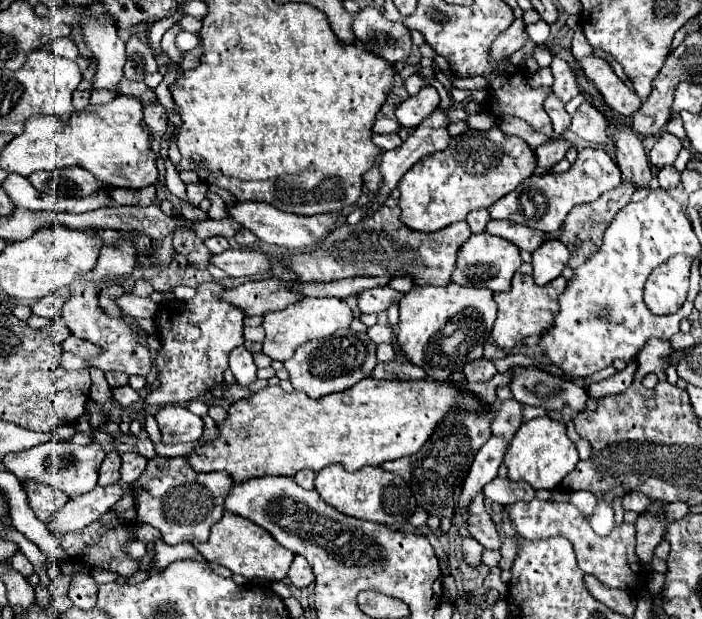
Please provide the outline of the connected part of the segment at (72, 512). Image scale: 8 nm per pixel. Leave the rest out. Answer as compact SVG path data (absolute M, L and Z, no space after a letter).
M106 485L106 487L94 487L90 493L72 497L54 517L54 521L48 525L54 535L64 531L78 531L86 525L98 521L106 511L114 507L114 503L122 497L124 489L120 485Z

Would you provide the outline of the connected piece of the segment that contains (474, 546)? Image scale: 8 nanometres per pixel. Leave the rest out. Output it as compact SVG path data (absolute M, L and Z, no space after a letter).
M472 537L462 539L462 557L470 567L478 567L480 565L480 557L482 557L484 547L478 545L478 541L474 541Z

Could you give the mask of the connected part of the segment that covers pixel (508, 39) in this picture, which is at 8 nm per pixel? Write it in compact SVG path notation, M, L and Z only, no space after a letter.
M516 19L506 31L502 31L494 43L490 45L490 59L492 61L506 61L514 51L518 51L528 41L524 31L524 21Z

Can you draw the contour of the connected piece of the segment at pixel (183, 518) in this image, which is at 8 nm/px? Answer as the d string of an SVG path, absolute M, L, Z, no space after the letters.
M154 457L136 483L136 487L144 487L144 491L136 495L138 521L156 527L168 545L206 541L212 523L224 515L224 499L232 485L234 479L228 473L198 473L188 465L186 457Z

